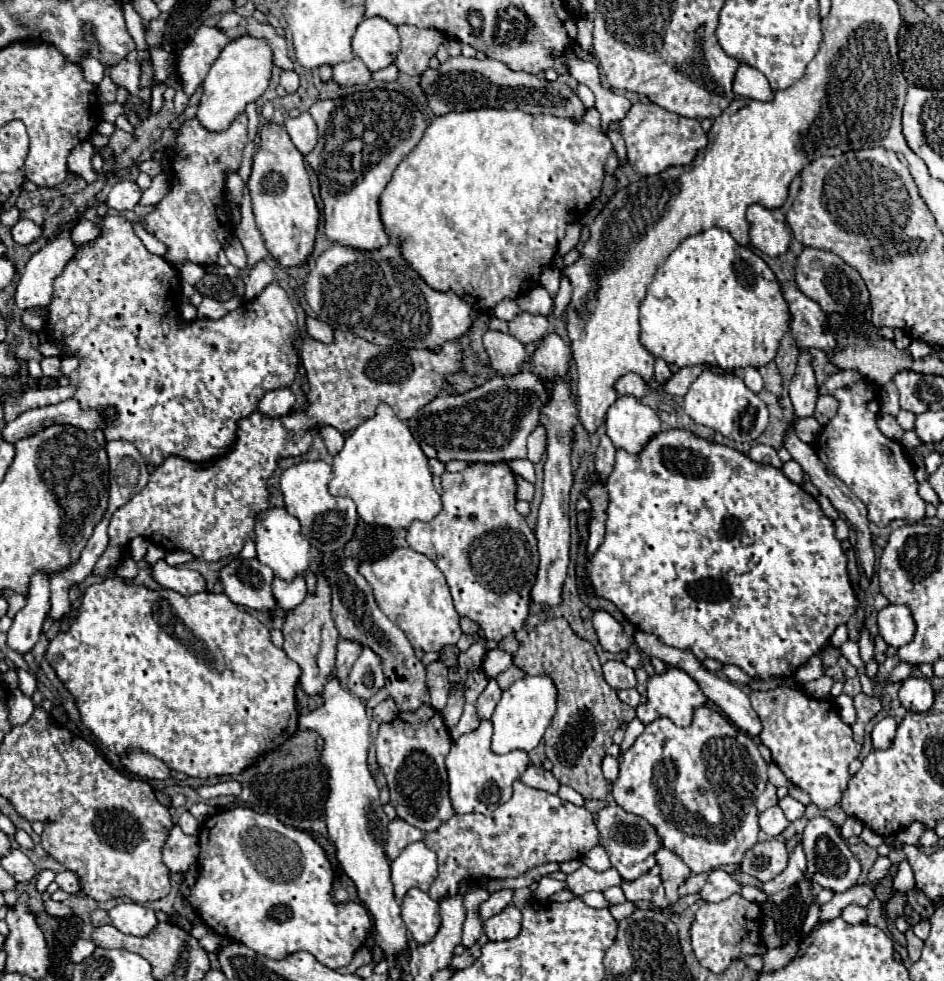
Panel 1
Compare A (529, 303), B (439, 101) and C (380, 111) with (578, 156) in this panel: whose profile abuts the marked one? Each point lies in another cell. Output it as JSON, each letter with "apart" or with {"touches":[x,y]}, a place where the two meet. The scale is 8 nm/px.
{"A":{"touches":[529,291]},"B":{"touches":[518,109]},"C":{"touches":[391,179]}}

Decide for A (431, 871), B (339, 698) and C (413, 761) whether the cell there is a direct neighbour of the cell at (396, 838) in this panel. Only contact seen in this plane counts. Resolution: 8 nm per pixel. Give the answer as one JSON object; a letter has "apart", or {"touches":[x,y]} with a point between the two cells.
{"A":{"touches":[404,848]},"B":{"touches":[385,843]},"C":{"touches":[410,824]}}

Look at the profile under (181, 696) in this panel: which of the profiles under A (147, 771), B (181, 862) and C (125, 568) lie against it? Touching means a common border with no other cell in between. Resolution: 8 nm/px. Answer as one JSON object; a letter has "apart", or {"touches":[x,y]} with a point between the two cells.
{"A":{"touches":[153,756]},"B":"apart","C":{"touches":[124,579]}}

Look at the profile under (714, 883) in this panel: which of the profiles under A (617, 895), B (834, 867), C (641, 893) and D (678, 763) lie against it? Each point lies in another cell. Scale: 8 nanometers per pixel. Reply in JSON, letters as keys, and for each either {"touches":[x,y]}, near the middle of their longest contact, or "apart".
{"A":"apart","B":"apart","C":"apart","D":{"touches":[717,868]}}

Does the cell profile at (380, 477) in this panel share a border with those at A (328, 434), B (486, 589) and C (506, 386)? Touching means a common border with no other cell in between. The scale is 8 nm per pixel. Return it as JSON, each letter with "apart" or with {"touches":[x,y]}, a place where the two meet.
{"A":{"touches":[341,448]},"B":{"touches":[434,516]},"C":{"touches":[415,440]}}

